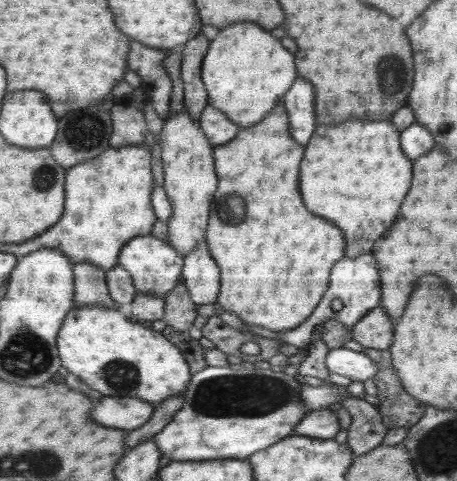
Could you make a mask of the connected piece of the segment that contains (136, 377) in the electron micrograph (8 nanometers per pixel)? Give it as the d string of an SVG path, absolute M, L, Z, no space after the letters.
M81 306L71 308L57 334L59 359L67 371L79 375L91 389L103 391L109 397L144 399L152 404L160 404L165 398L184 394L191 379L189 366L181 350L173 345L161 332L153 330L149 324L133 323L118 309L105 306Z

